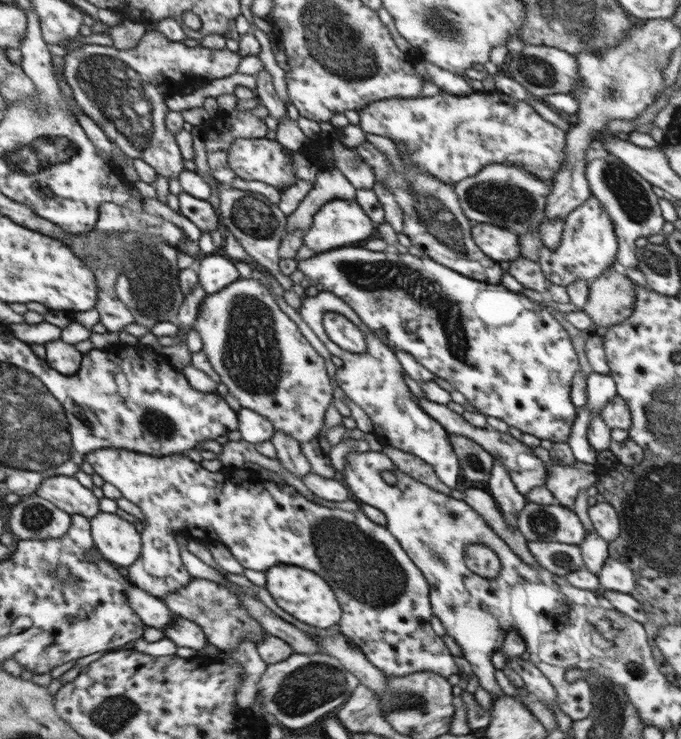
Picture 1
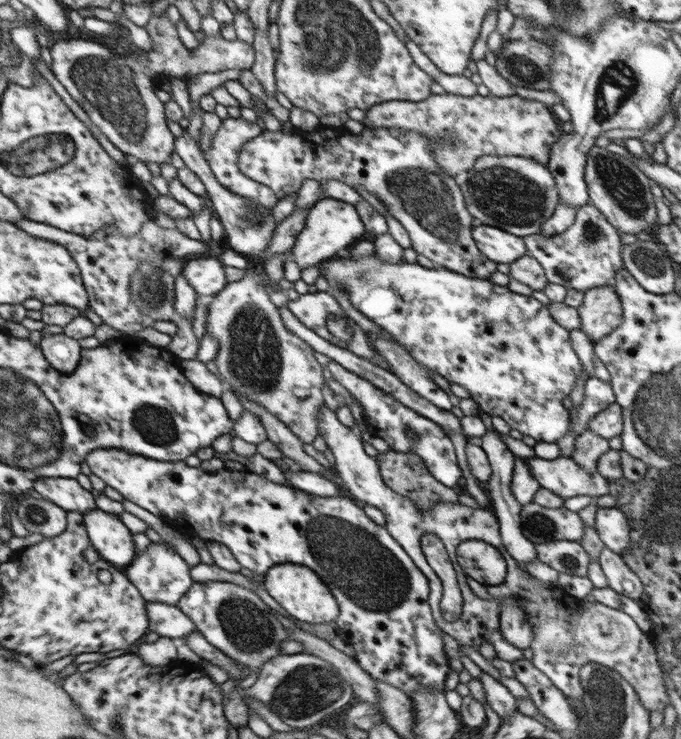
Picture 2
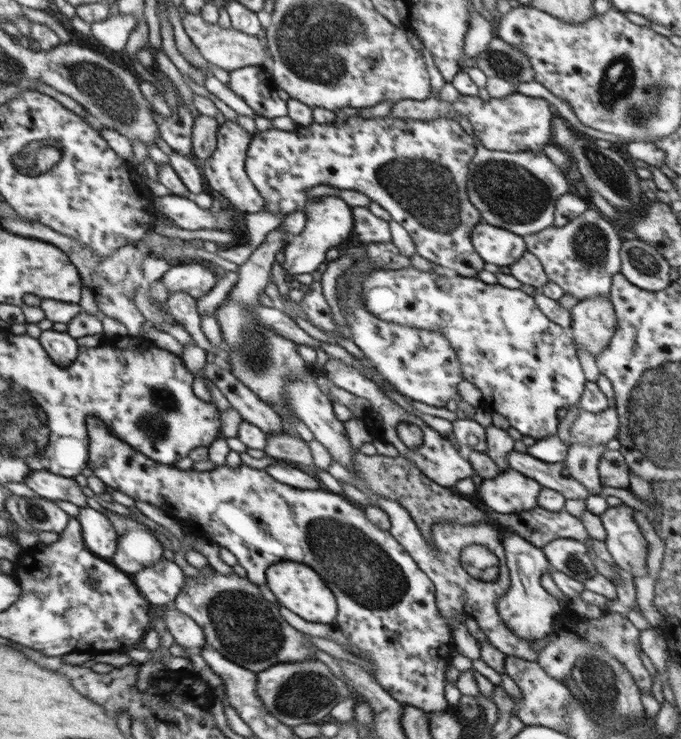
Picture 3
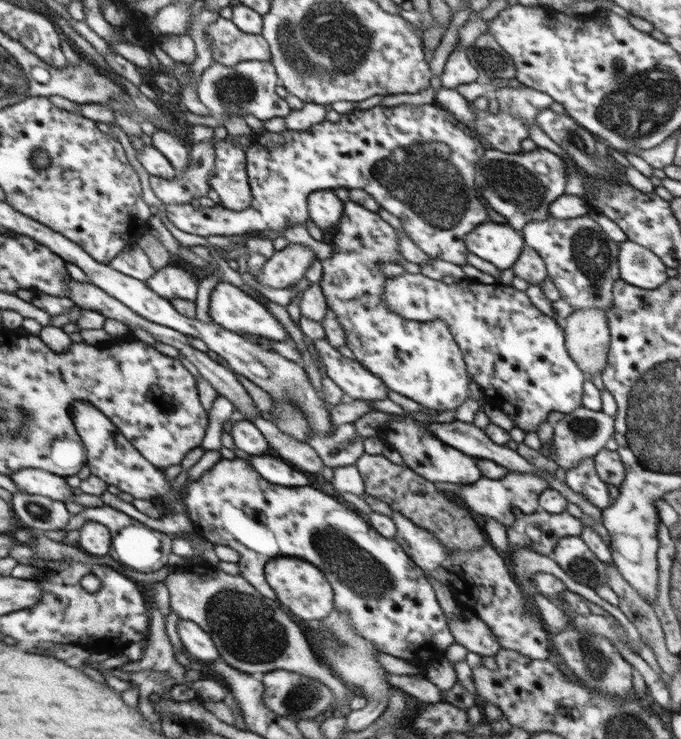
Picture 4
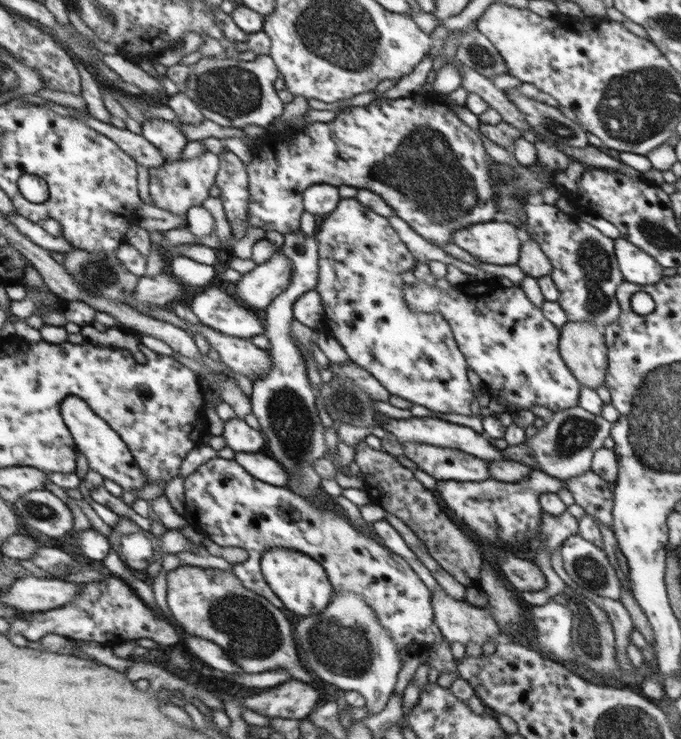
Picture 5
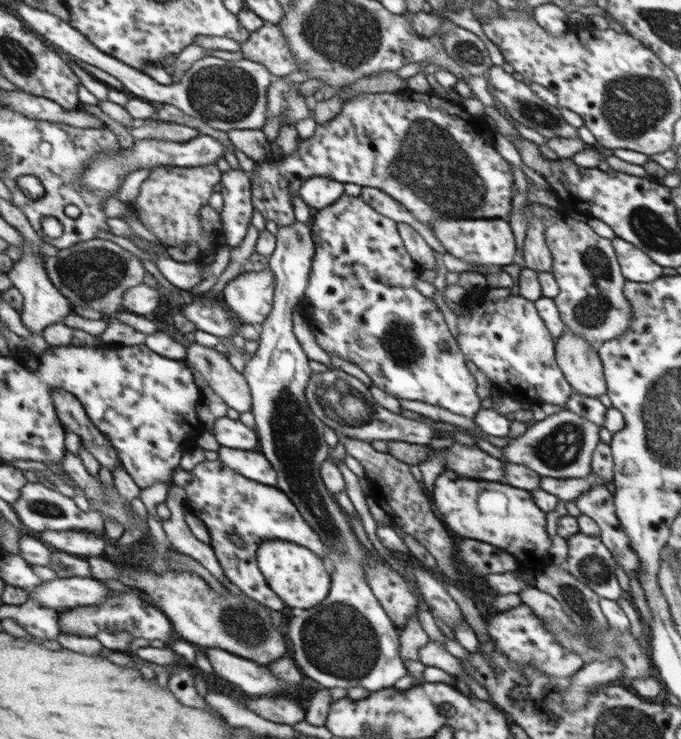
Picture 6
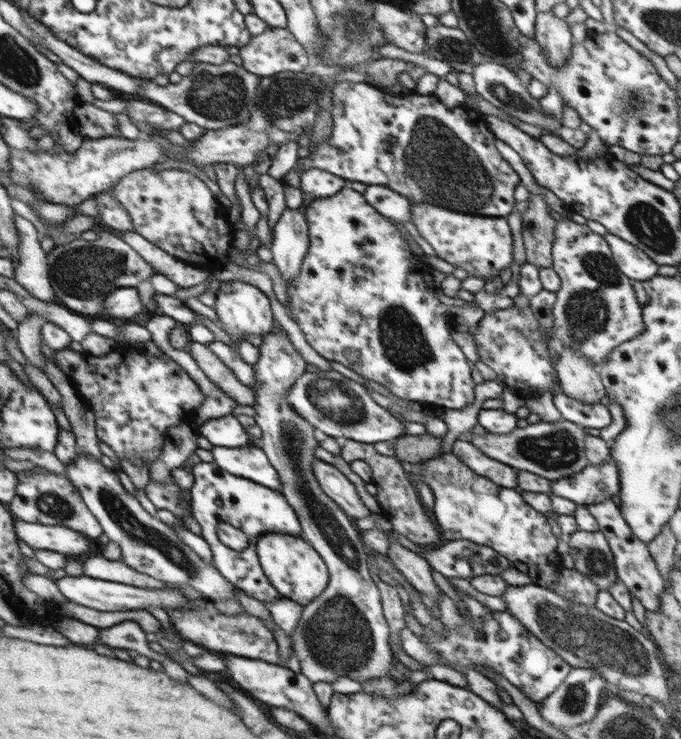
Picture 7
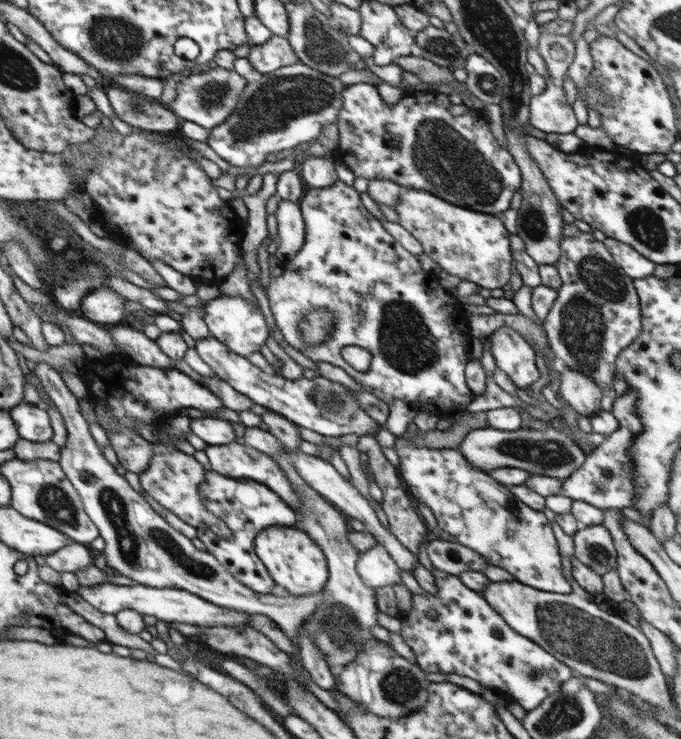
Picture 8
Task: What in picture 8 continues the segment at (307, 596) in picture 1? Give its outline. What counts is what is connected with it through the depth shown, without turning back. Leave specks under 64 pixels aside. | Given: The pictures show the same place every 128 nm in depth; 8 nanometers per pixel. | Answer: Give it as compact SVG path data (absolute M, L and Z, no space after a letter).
M298 525L272 526L262 530L255 539L255 553L264 563L275 584L290 595L314 594L323 590L327 583L329 572L325 554Z

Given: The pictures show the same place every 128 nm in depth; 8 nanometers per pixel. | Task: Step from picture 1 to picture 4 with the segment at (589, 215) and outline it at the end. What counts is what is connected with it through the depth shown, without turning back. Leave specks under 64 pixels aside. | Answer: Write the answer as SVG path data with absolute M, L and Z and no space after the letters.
M582 215L574 218L560 220L549 216L544 220L533 220L526 224L521 230L525 244L535 249L540 258L545 262L547 268L547 278L550 279L560 292L560 296L574 309L596 309L608 310L611 308L614 295L613 284L619 278L619 243L611 240L598 222L590 218L589 215Z

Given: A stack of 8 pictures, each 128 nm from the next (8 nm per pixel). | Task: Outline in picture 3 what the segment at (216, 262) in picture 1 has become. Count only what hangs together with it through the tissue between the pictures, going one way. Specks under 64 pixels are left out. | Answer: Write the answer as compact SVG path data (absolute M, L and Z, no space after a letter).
M200 263L174 264L161 278L167 291L187 292L195 299L208 294L216 286L215 273Z

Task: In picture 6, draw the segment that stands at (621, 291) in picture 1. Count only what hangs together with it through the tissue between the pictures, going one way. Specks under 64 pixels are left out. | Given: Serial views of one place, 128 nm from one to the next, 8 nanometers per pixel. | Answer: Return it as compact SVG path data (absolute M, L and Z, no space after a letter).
M566 331L555 341L555 355L560 370L564 373L566 380L570 383L572 392L598 398L607 394L607 386L598 348L592 346L579 334Z

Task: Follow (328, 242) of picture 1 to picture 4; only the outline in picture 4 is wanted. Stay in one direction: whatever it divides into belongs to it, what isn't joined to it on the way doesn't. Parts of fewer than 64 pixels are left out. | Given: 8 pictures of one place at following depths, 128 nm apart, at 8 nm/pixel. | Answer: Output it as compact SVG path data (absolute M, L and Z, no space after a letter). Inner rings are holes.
M316 190L308 196L307 209L309 210L309 220L311 220L322 232L332 231L340 222L343 215L344 203L339 200L335 190ZM290 243L280 251L274 251L270 259L261 268L261 274L256 276L260 286L270 288L286 288L300 282L305 277L316 255L312 248L297 243Z

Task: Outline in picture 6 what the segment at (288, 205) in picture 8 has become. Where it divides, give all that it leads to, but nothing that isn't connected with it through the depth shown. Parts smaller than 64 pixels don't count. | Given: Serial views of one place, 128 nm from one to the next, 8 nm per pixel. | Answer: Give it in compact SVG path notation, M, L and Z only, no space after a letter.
M294 221L290 226L278 227L277 243L269 256L269 267L275 276L275 291L271 313L261 324L257 352L248 357L243 375L251 391L252 416L256 420L256 433L259 437L258 451L270 462L277 472L276 488L279 488L297 506L303 520L320 536L329 548L329 560L332 562L331 587L327 597L314 608L301 609L288 624L288 642L293 659L302 674L318 682L325 688L354 688L362 686L370 692L378 692L394 687L396 682L408 679L408 673L399 653L399 632L380 606L376 595L368 586L363 569L362 544L356 537L350 524L350 518L338 505L334 495L326 488L320 476L321 465L329 460L329 444L324 439L325 425L312 414L311 406L306 402L306 386L313 373L308 365L308 357L292 333L292 311L303 300L309 283L310 269L315 255L315 244L308 224Z

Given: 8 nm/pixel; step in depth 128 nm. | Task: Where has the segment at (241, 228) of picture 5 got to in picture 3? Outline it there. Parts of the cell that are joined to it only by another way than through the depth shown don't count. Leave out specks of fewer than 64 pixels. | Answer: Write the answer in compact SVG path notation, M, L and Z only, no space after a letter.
M225 121L217 130L215 151L199 165L207 190L220 196L229 209L246 214L260 212L265 207L264 198L258 194L258 190L245 171L247 148L251 137L252 135L236 121Z

